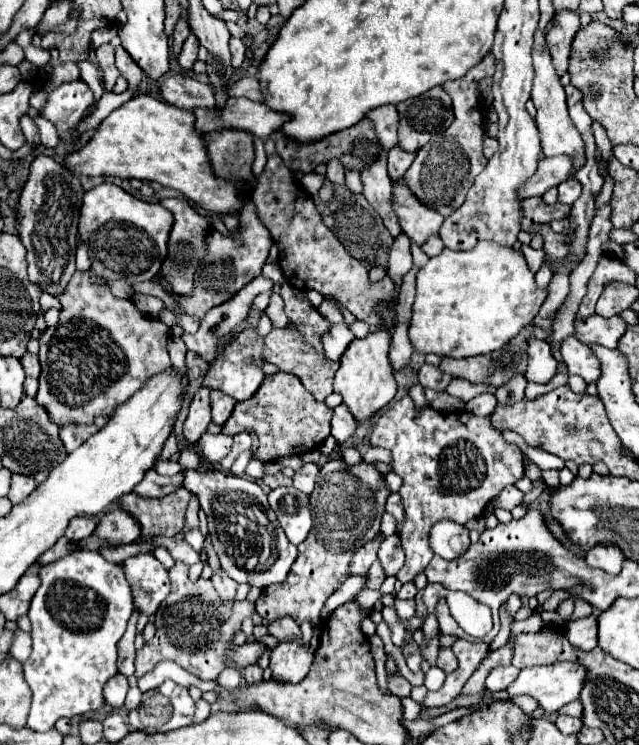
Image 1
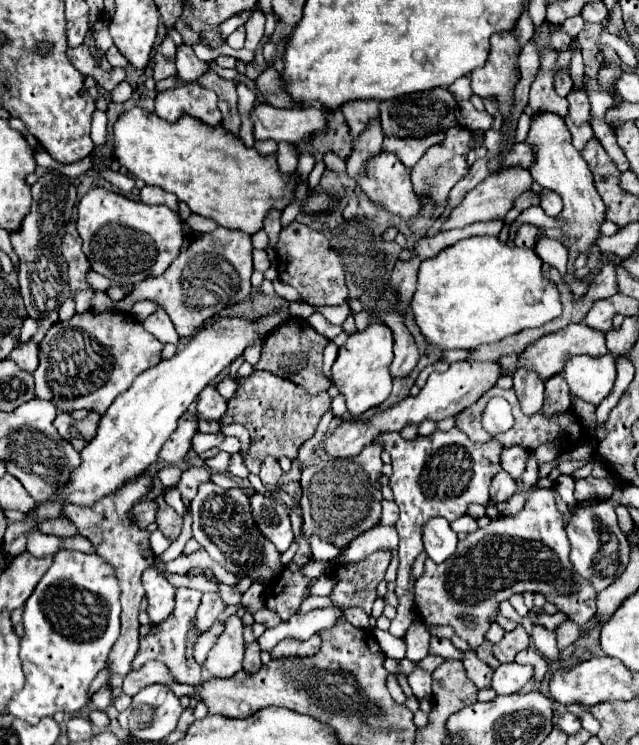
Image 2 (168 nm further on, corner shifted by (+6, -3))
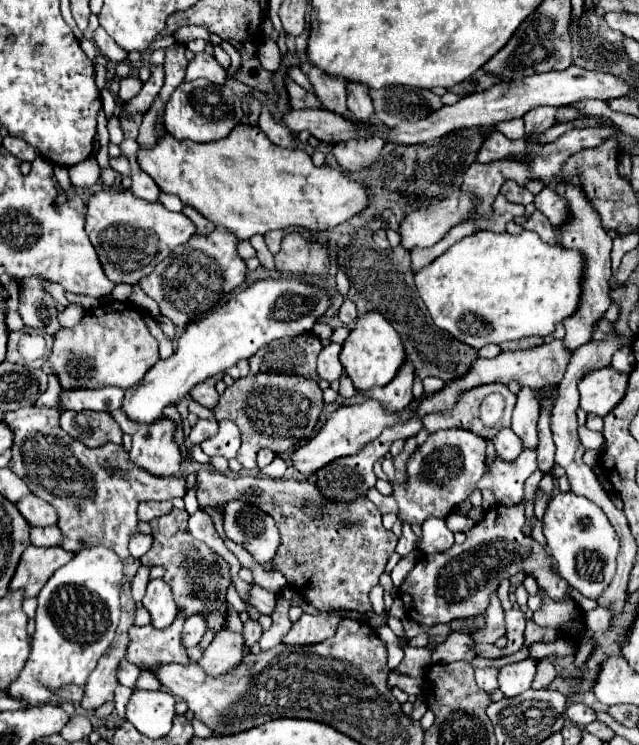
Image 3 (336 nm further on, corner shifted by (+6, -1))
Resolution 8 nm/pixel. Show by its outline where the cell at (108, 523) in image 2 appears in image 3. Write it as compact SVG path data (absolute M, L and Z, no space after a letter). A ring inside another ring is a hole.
M18 408L14 412L4 412L2 422L14 432L12 460L8 468L30 484L32 494L52 504L60 516L58 528L64 534L64 550L76 552L92 546L112 548L124 562L124 584L122 584L122 618L116 630L116 638L108 648L108 654L100 658L96 670L90 674L84 686L84 708L98 708L104 702L114 700L114 690L118 686L118 666L126 660L128 630L134 624L136 602L130 594L130 582L136 576L142 562L128 552L130 538L138 532L136 508L142 500L170 500L174 496L184 496L184 478L164 478L146 472L144 468L132 464L124 444L108 442L100 448L86 448L82 442L68 438L58 424L60 410L56 408Z

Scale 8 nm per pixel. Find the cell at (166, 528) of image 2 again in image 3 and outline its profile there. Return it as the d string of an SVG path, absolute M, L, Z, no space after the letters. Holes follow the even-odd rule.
M172 510L166 516L160 516L152 522L156 526L154 534L154 544L152 548L140 558L144 566L162 566L166 568L164 582L172 588L174 600L178 608L188 614L204 612L208 614L208 628L212 630L222 630L226 626L226 588L228 580L218 572L218 564L214 560L214 554L208 552L208 548L192 538L188 532L188 514L186 510Z

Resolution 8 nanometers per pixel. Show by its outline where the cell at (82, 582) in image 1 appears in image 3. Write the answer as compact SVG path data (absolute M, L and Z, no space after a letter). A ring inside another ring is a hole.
M84 548L74 554L74 558L58 568L52 578L44 584L38 594L36 608L36 630L30 642L30 656L26 660L24 670L18 680L8 688L8 696L12 700L22 702L24 706L40 706L54 702L56 692L68 684L84 686L90 672L96 668L100 656L108 650L116 636L116 628L120 622L120 592L122 592L122 562L110 548Z

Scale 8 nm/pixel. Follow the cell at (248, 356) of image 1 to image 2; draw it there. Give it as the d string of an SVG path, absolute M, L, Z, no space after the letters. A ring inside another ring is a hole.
M224 378L216 388L218 388L218 392L224 400L230 400L230 398L234 396L234 392L236 392L236 380L232 380L232 378Z

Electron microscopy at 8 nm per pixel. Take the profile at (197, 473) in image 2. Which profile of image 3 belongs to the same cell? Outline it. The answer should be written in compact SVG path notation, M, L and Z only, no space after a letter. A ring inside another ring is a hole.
M220 472L196 474L196 496L200 506L216 506L216 502L242 500L252 502L276 520L282 536L280 550L274 558L292 586L322 612L350 608L370 612L370 590L378 584L388 558L394 554L398 538L394 532L384 530L380 510L368 500L360 498L352 504L334 504L320 498L320 492L310 482L298 480L270 480L254 476L228 478Z

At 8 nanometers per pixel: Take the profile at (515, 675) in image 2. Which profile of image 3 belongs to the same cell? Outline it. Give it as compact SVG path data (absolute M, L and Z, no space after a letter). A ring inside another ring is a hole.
M526 658L522 662L514 662L514 664L500 668L498 684L500 684L500 690L504 692L504 696L514 698L514 696L526 692L534 682L536 664L538 662L534 658Z

